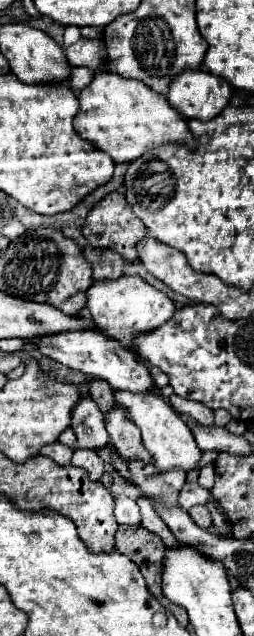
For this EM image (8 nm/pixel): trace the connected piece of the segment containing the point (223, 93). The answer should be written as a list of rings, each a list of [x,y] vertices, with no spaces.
[[[188,69],[172,81],[166,99],[186,119],[210,121],[222,113],[230,101],[230,95],[230,85],[220,77],[200,69]]]

